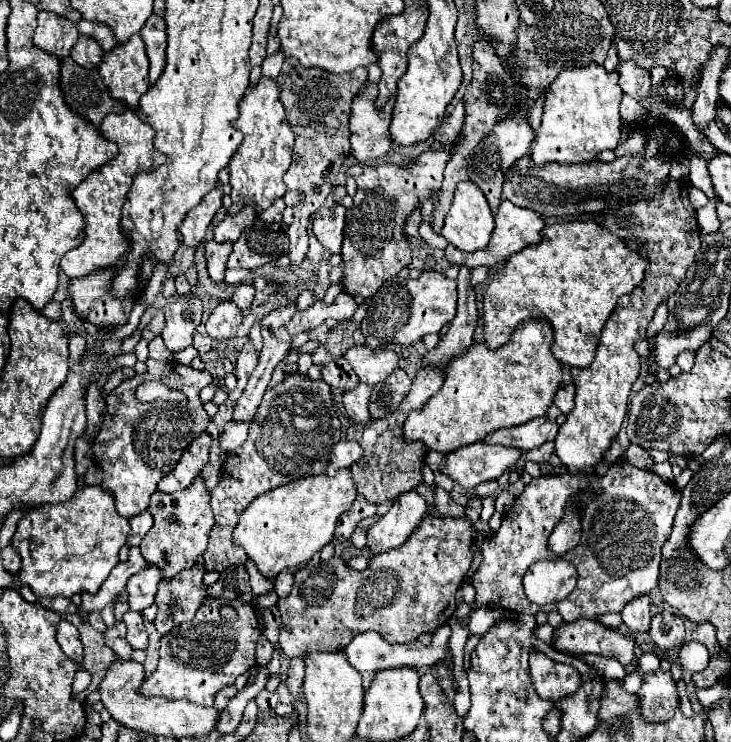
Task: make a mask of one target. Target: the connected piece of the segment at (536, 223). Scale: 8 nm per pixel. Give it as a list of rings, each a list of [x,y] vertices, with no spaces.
[[[503,201],[499,211],[497,211],[497,217],[495,217],[495,229],[493,229],[493,235],[491,235],[491,241],[485,249],[477,249],[475,253],[465,253],[453,245],[447,245],[445,249],[445,257],[449,263],[455,263],[455,265],[467,265],[467,267],[479,267],[479,265],[497,265],[501,261],[505,261],[509,255],[517,253],[519,249],[525,249],[537,241],[541,241],[541,229],[545,227],[545,219],[539,215],[539,213],[533,213],[533,209],[521,209],[517,205],[513,205],[511,201]]]

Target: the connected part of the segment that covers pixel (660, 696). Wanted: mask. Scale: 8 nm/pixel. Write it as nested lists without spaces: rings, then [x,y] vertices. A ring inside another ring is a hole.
[[[665,671],[647,673],[637,697],[641,701],[643,719],[647,719],[651,723],[671,719],[675,713],[675,707],[679,703],[679,693],[675,689],[675,681],[673,681],[671,673],[665,673]]]

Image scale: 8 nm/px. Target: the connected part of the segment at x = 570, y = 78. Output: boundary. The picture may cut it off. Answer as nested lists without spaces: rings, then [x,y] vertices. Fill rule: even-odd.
[[[587,65],[581,69],[565,69],[549,85],[543,103],[543,117],[539,133],[529,153],[529,167],[545,163],[587,163],[603,149],[615,149],[621,141],[623,121],[619,103],[623,99],[617,83],[619,75],[607,73],[603,65]]]

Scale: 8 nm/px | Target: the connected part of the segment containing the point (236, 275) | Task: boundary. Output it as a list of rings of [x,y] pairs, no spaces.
[[[227,269],[224,276],[224,281],[228,284],[240,284],[243,282],[243,277],[247,277],[251,274],[246,269]]]

